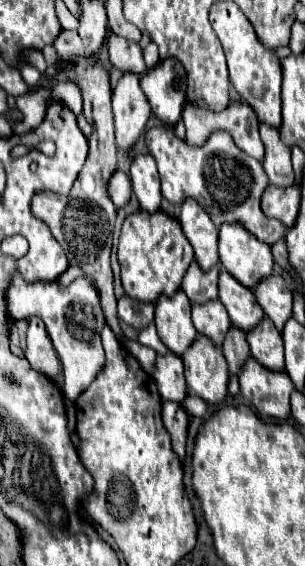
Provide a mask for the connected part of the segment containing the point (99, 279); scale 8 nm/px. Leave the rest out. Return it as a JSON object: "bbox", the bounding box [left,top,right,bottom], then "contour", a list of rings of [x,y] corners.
{"bbox":[30,58,126,344],"contour":[[[86,58],[66,66],[62,72],[58,72],[50,82],[52,86],[56,82],[72,80],[80,86],[84,96],[84,116],[92,122],[93,131],[88,138],[88,160],[78,174],[76,182],[68,196],[63,196],[51,191],[40,191],[36,193],[30,204],[30,210],[36,218],[44,220],[50,226],[50,232],[54,238],[62,244],[62,248],[68,254],[68,260],[72,266],[80,266],[84,274],[94,282],[100,294],[100,302],[106,314],[106,322],[116,334],[116,338],[124,344],[126,338],[120,328],[118,312],[116,312],[116,296],[112,286],[112,270],[110,270],[110,248],[112,248],[112,230],[116,220],[116,206],[112,204],[108,196],[108,180],[112,172],[116,172],[116,144],[114,144],[114,128],[112,128],[112,88],[110,88],[110,76],[100,64],[88,64]]]}

